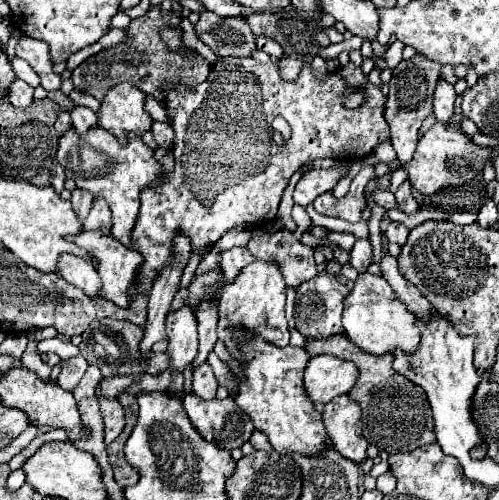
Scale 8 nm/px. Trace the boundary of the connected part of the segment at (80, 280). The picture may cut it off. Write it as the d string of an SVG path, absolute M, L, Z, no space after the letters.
M63 254L59 258L59 274L69 284L81 288L89 298L103 298L103 284L97 270L89 262L71 254Z

